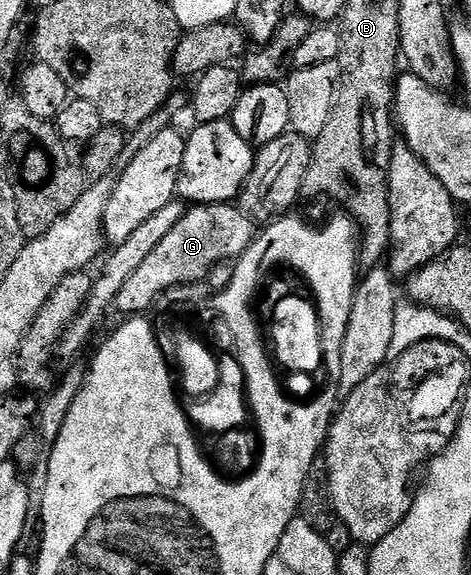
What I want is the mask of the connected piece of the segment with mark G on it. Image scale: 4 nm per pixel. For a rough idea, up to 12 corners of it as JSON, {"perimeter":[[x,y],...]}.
{"perimeter":[[191,207],[132,270],[114,308],[146,314],[169,288],[237,261],[255,221]]}

